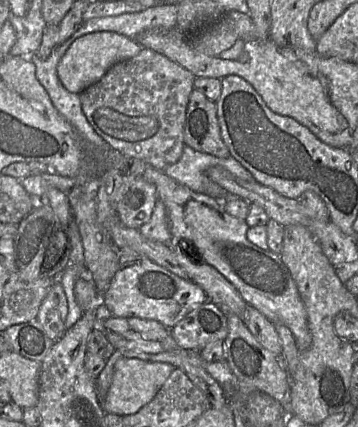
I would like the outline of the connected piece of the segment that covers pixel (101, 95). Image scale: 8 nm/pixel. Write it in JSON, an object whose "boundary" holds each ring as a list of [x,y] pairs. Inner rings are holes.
{"boundary":[[[142,48],[136,56],[113,65],[99,81],[79,94],[82,110],[90,125],[110,148],[126,158],[140,159],[149,166],[163,171],[176,163],[182,155],[185,146],[186,111],[194,88],[194,78],[193,73],[165,55]]]}

